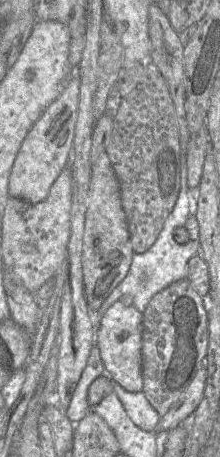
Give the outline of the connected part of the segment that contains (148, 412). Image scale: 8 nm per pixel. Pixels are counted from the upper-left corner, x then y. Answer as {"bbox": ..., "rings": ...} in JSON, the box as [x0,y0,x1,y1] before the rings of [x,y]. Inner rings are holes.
{"bbox":[104,375,160,432],"rings":[[[104,375],[113,386],[114,393],[122,403],[127,415],[132,422],[140,429],[146,432],[154,432],[160,416],[152,407],[142,391],[129,392],[122,388],[111,375]]]}

